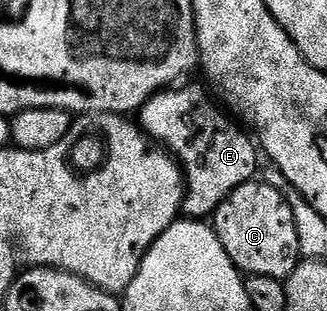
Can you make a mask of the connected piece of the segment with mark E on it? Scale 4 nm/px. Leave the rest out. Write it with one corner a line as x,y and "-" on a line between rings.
169,87
155,93
139,109
138,124
182,166
186,178
183,212
192,219
208,219
239,185
257,176
258,145
219,104
211,105
202,90
180,88

